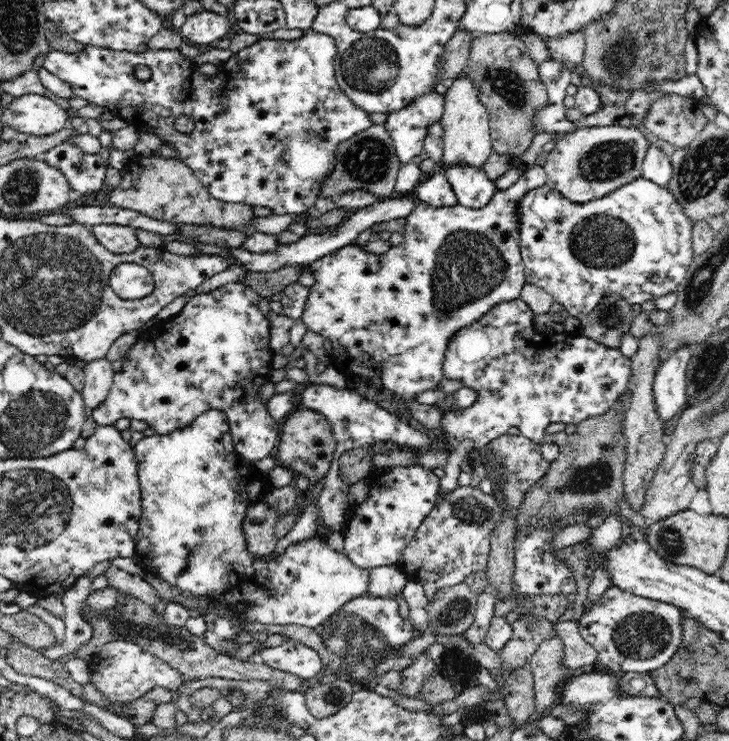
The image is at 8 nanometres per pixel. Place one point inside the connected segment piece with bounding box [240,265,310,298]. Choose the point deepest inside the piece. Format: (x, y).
(266, 284)

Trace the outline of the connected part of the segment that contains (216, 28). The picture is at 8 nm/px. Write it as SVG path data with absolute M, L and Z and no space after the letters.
M204 9L200 13L188 15L178 31L187 44L206 49L224 39L231 25L227 17Z

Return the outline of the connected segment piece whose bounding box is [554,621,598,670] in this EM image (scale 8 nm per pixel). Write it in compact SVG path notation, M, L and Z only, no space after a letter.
M576 621L558 622L554 624L556 634L564 643L564 665L568 669L584 668L598 661L595 648L584 640L579 633Z

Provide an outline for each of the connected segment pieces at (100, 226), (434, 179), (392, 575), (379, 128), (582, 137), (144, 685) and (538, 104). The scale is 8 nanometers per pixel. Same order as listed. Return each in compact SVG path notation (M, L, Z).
M98 223L89 226L93 235L114 254L128 254L140 244L133 228L118 223Z
M440 168L422 178L412 195L431 207L454 206L457 203L457 196L452 190L452 185L448 183L448 178Z
M393 566L372 568L369 570L370 584L368 584L368 595L395 599L407 584L407 577L400 569Z
M374 123L370 128L340 142L336 146L335 152L335 170L322 184L322 192L320 192L322 197L335 199L345 192L356 189L370 191L370 193L380 195L382 198L389 198L393 195L401 164L392 137L383 124Z
M590 126L561 135L543 165L547 186L578 204L605 197L642 176L648 141L639 129L626 126Z
M112 641L102 644L102 649L93 656L90 663L93 666L90 682L95 684L111 704L115 704L117 707L123 707L129 702L140 699L148 690L152 690L156 686L177 692L183 684L183 676L180 671L170 667L154 654L144 651L142 646L133 642Z
M492 33L473 39L468 65L463 69L464 76L473 80L482 105L488 107L493 152L508 154L511 160L530 148L536 136L537 113L549 106L538 68L517 33Z

